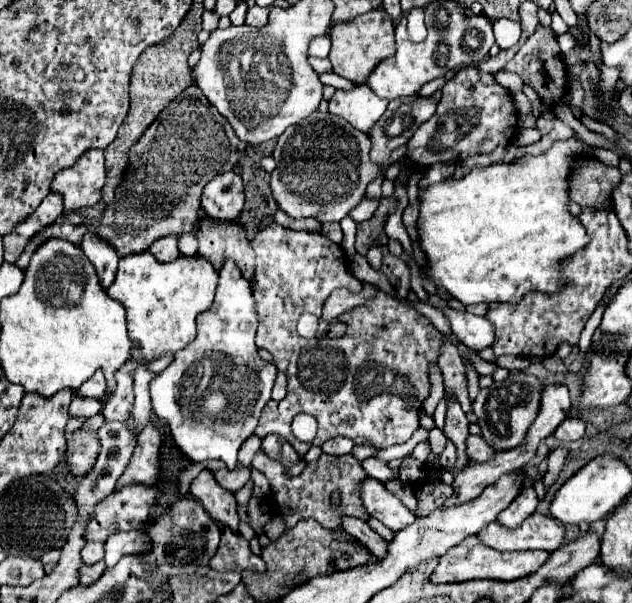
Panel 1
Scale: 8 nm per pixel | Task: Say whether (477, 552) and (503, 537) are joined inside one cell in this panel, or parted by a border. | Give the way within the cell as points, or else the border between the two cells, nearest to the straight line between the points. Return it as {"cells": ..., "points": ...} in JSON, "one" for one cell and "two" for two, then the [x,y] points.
{"cells":"two","points":[[477,535],[482,544],[485,544],[486,546],[489,546],[490,548],[497,550],[498,552],[521,552],[537,550],[546,551],[550,553]]}

